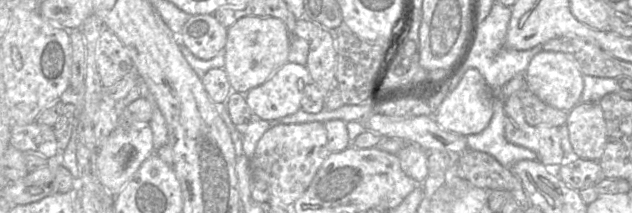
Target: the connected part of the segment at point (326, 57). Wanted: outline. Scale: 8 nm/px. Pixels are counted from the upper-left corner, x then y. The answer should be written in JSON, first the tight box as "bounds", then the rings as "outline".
{"bounds":[306,26,336,91],"outline":[[[318,26],[315,38],[310,41],[306,67],[313,82],[326,91],[335,85],[336,50],[329,30]]]}

